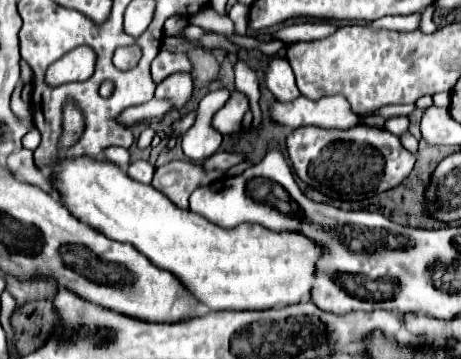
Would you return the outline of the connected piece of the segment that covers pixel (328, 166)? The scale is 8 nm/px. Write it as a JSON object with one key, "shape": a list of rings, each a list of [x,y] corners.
{"shape":[[[356,125],[354,129],[300,127],[286,139],[286,151],[296,175],[320,193],[340,201],[362,201],[398,187],[414,169],[416,157],[386,129]]]}

